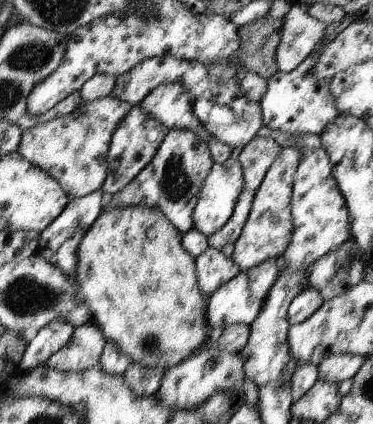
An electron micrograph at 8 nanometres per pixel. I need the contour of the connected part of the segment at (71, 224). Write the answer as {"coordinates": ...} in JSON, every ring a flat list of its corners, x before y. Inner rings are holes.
{"coordinates":[[102,190,95,191,85,197,71,199,66,210,48,228,41,233,41,245,37,251,47,261,58,266,65,274,76,275,77,270,77,247,89,227,95,223,95,219,102,213,105,207,106,195]]}

